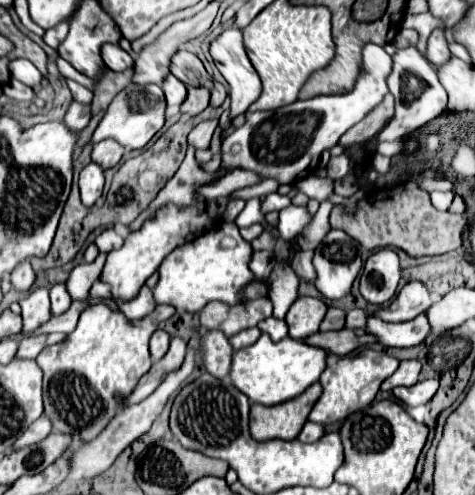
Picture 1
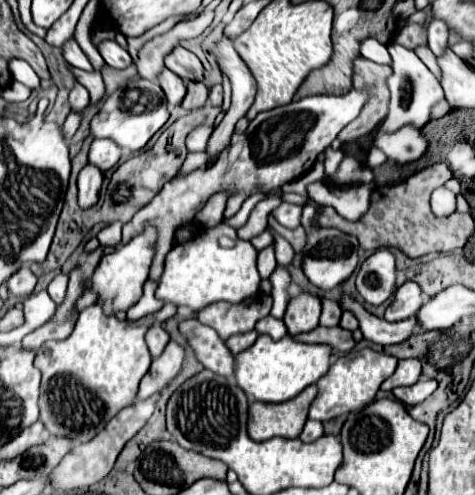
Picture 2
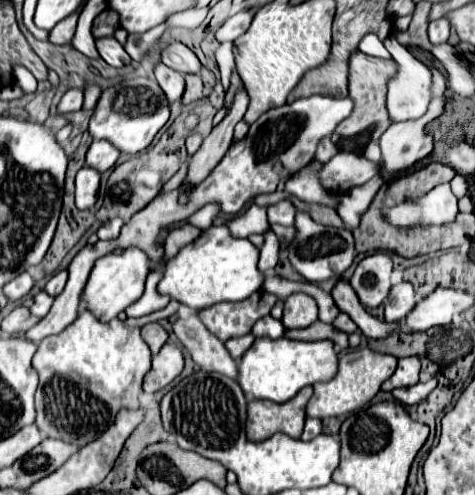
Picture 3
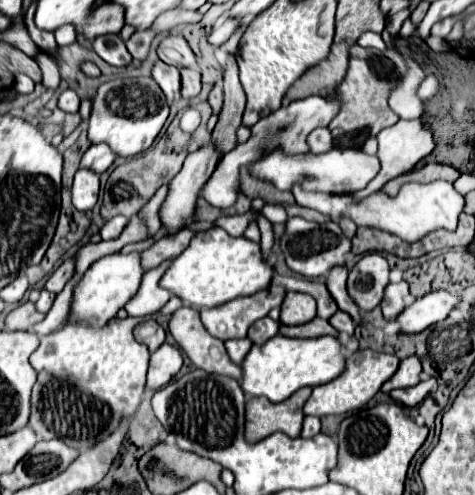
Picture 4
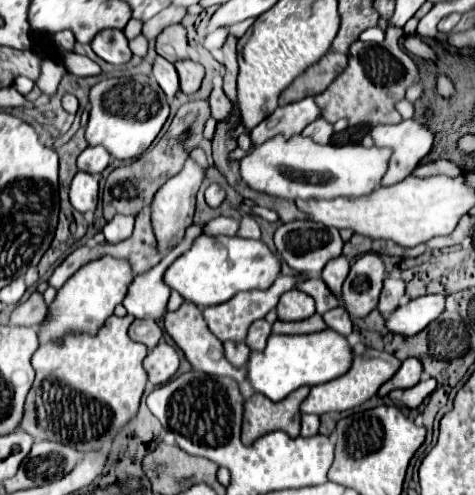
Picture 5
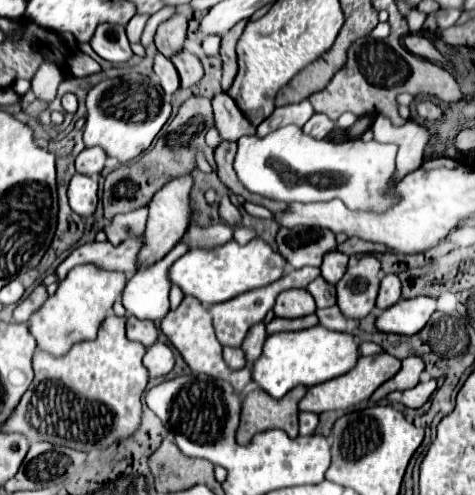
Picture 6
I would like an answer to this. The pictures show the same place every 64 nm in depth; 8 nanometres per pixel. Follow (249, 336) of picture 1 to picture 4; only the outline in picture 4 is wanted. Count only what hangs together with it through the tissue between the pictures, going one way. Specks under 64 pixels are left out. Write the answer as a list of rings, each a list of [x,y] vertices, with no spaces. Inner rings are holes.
[[[248,338],[228,340],[228,342],[224,342],[224,344],[226,344],[226,350],[228,350],[230,360],[236,362],[236,364],[242,364],[242,360],[246,358],[246,354],[248,354],[248,350],[250,350],[250,346],[252,346],[252,342],[250,342]]]

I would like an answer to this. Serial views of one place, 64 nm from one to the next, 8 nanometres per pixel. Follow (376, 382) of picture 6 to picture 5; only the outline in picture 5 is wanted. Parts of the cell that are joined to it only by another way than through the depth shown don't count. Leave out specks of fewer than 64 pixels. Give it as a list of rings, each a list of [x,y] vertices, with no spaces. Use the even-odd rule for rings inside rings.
[[[368,350],[362,356],[354,356],[354,364],[346,374],[326,382],[326,384],[318,384],[318,386],[310,388],[308,398],[300,404],[300,412],[320,416],[326,412],[342,412],[342,410],[350,410],[354,406],[360,406],[366,400],[370,400],[388,378],[392,378],[398,372],[400,364],[402,362],[396,356],[392,356],[388,352],[380,352],[380,350]]]

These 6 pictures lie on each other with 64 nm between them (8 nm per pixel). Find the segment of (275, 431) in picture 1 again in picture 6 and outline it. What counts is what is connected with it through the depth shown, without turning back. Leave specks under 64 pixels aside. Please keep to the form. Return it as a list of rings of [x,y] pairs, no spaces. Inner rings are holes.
[[[296,386],[284,398],[270,398],[264,390],[256,388],[242,400],[240,426],[236,430],[236,442],[248,444],[256,432],[270,428],[284,430],[290,438],[298,436],[298,402],[302,400],[306,388]]]

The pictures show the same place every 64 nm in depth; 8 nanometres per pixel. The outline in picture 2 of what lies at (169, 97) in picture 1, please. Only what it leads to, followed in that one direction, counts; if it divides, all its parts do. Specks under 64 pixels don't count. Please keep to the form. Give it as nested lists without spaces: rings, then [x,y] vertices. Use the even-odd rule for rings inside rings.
[[[164,68],[164,70],[158,74],[158,84],[160,84],[160,88],[162,88],[164,94],[166,94],[168,110],[170,110],[170,120],[168,120],[168,124],[172,124],[172,122],[182,114],[182,112],[178,112],[178,106],[180,106],[184,94],[186,94],[186,82],[184,82],[180,76],[176,76],[172,70]]]

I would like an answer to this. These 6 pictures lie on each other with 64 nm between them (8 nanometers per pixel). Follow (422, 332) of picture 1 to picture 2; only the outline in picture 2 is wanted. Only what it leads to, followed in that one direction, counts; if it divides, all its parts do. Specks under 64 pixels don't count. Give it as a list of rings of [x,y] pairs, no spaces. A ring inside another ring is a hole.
[[[344,294],[342,296],[340,306],[342,306],[342,310],[348,310],[348,312],[352,312],[356,316],[364,338],[370,340],[370,342],[376,342],[380,346],[398,344],[400,340],[406,340],[406,336],[412,336],[414,332],[420,332],[416,318],[408,318],[408,320],[400,320],[400,322],[388,322],[384,318],[378,318],[378,316],[370,314],[350,294]]]

